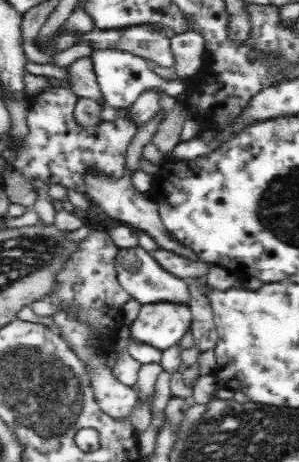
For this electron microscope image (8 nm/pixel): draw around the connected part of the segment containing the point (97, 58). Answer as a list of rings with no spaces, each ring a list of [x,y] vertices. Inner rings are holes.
[[[94,49],[88,57],[92,62],[92,70],[94,70],[100,93],[104,94],[106,102],[116,109],[130,109],[140,93],[149,87],[162,86],[164,92],[170,97],[175,97],[176,100],[185,99],[189,95],[188,84],[180,80],[162,79],[152,71],[149,61],[142,57],[116,49]]]

